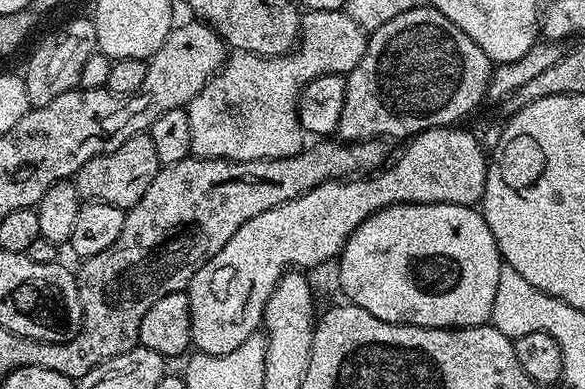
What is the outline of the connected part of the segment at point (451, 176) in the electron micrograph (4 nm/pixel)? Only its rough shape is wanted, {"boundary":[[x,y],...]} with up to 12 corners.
{"boundary":[[437,126],[373,174],[248,224],[192,276],[190,341],[259,333],[291,268],[337,259],[385,206],[481,203],[477,133]]}

